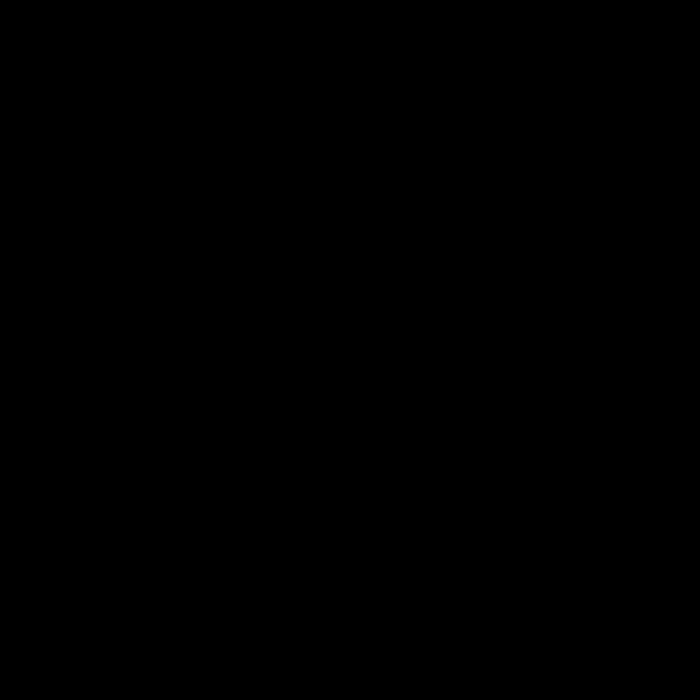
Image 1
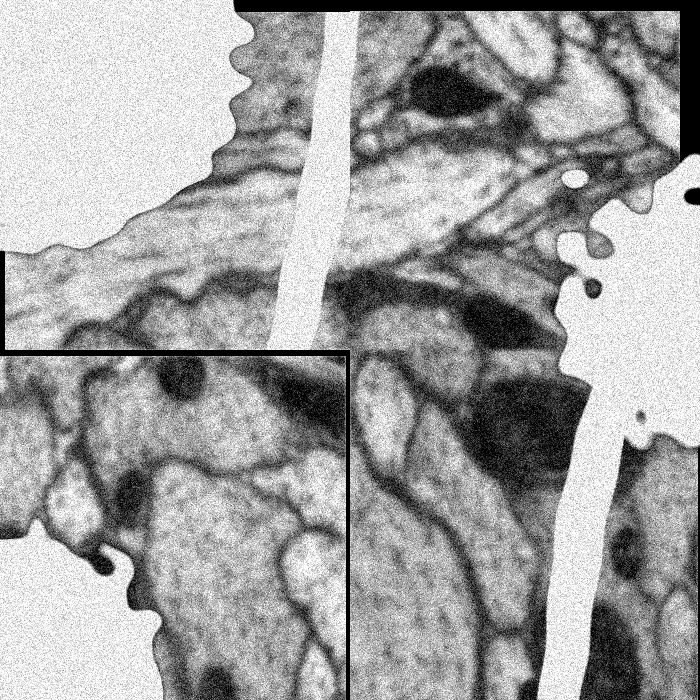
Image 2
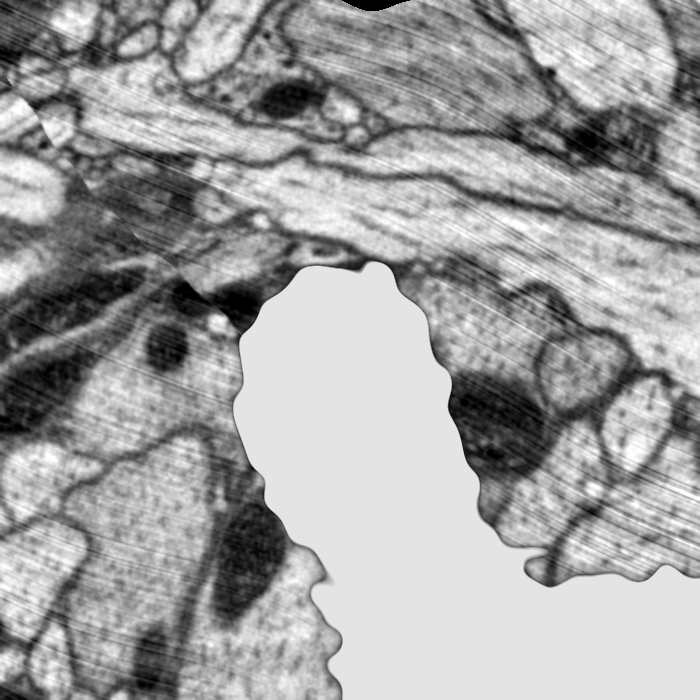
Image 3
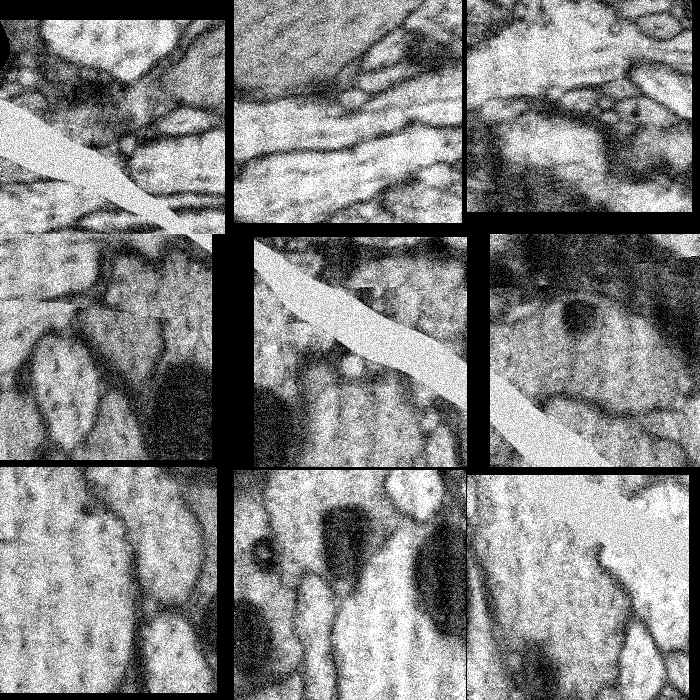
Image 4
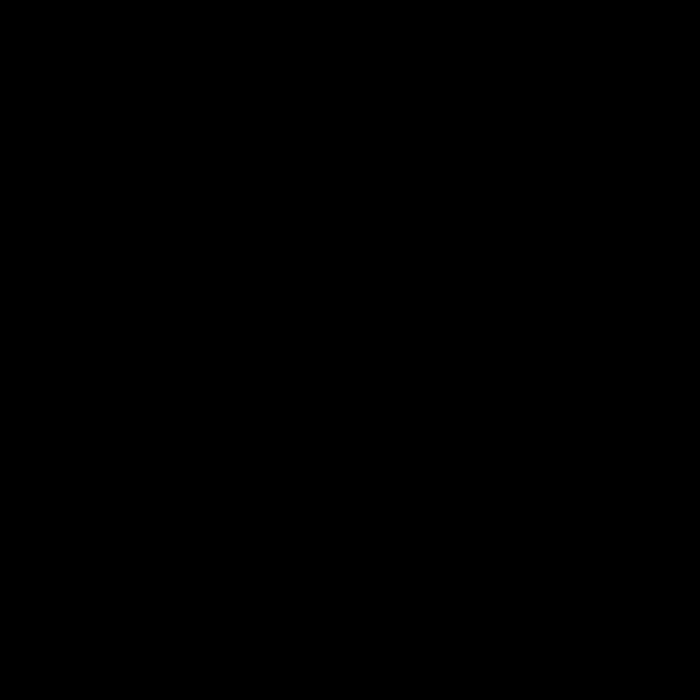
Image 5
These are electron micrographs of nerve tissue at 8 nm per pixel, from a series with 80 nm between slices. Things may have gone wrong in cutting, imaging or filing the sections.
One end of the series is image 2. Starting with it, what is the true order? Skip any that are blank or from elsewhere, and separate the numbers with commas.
2, 3, 4

